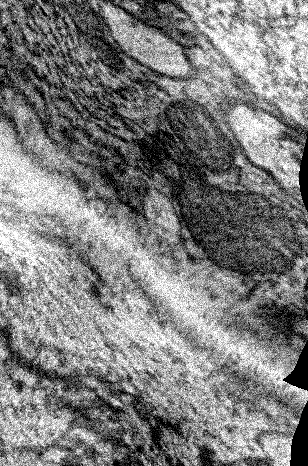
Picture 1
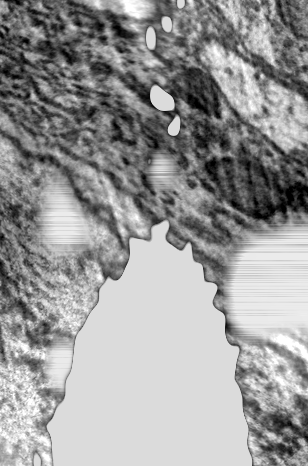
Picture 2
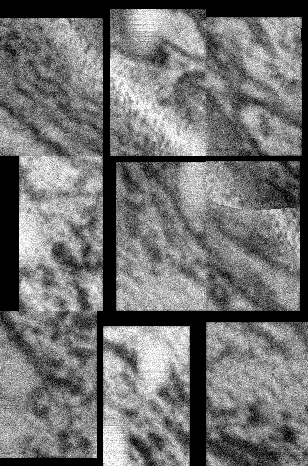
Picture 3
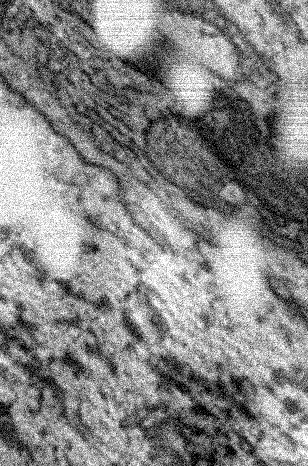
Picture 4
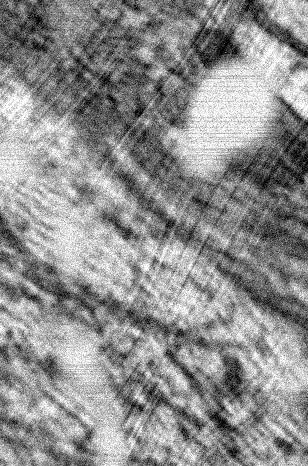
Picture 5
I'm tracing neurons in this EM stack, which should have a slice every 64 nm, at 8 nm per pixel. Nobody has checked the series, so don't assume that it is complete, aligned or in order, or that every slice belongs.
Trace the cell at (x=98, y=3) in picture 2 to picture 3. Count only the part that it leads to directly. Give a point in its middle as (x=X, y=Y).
(x=170, y=21)

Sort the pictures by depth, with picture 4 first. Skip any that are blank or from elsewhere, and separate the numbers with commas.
4, 3, 1, 5, 2

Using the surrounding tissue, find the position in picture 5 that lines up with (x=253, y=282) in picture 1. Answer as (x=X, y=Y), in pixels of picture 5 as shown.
(x=271, y=195)

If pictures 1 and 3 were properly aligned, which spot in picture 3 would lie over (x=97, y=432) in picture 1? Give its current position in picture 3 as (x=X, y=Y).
(x=144, y=429)

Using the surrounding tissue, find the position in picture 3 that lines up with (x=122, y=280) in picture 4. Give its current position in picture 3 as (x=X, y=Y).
(x=180, y=291)

